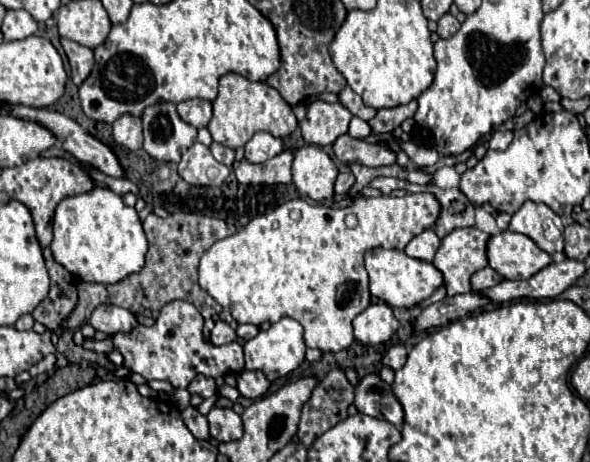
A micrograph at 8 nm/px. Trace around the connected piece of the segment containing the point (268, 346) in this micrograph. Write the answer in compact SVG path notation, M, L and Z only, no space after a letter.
M283 317L281 321L273 323L269 329L259 331L253 339L249 339L243 345L245 369L247 371L263 371L269 381L275 381L279 377L285 377L287 373L291 373L293 369L297 369L303 363L305 349L307 347L303 341L303 327L295 319Z

